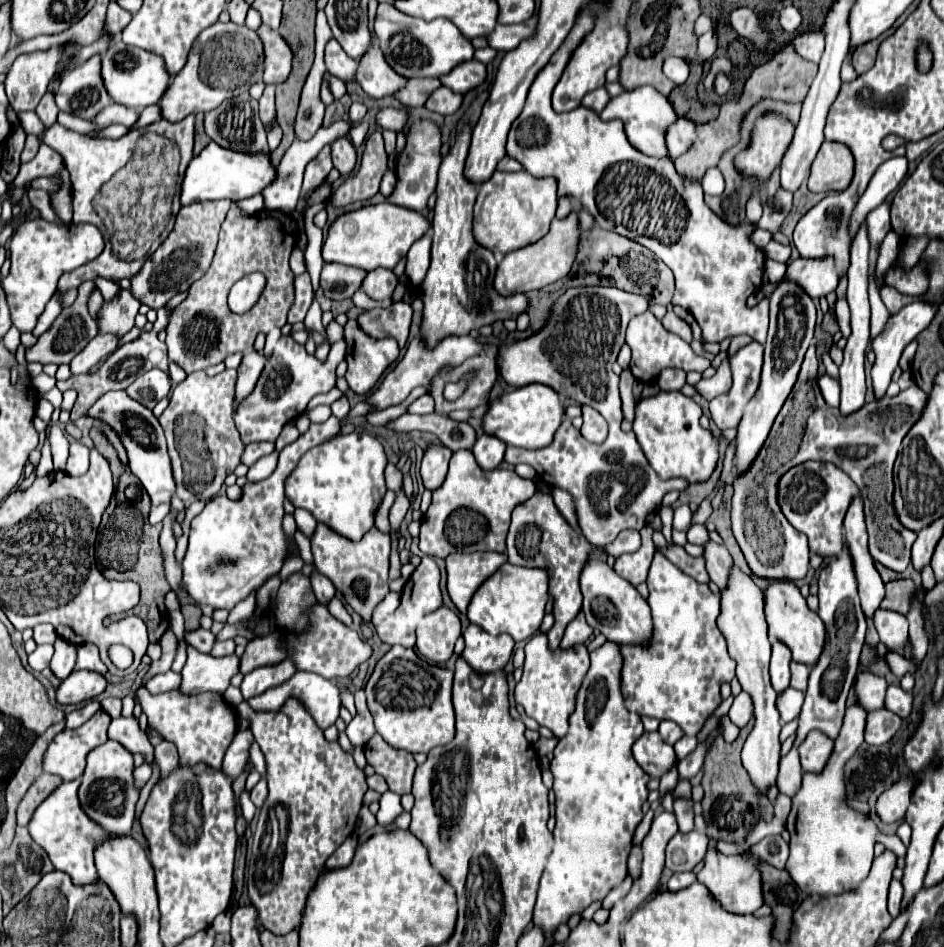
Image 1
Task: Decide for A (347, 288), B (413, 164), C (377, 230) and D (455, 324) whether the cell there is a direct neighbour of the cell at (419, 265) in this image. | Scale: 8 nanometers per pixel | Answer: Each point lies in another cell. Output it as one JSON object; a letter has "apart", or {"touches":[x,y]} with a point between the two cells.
{"A":"apart","B":"apart","C":{"touches":[415,241]},"D":{"touches":[429,261]}}

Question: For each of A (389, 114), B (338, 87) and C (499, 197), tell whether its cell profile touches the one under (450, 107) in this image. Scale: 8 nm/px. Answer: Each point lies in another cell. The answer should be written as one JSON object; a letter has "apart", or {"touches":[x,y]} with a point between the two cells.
{"A":"apart","B":"apart","C":"apart"}

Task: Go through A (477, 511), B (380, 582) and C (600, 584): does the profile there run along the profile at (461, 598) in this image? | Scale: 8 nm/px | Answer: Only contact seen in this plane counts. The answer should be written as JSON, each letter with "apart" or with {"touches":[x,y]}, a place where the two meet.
{"A":{"touches":[476,551]},"B":"apart","C":"apart"}

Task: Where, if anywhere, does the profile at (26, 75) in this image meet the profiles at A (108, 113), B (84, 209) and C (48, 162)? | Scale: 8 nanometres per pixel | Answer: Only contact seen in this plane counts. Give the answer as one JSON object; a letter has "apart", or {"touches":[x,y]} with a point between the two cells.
{"A":"apart","B":{"touches":[25,110]},"C":"apart"}

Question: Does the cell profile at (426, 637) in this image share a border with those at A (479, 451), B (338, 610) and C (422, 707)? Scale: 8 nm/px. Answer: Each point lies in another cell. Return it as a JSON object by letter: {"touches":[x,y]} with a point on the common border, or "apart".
{"A":"apart","B":"apart","C":{"touches":[426,660]}}

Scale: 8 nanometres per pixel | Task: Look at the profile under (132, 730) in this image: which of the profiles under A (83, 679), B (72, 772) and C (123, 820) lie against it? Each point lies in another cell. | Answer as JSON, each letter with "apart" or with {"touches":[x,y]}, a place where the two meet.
{"A":"apart","B":{"touches":[108,729]},"C":{"touches":[121,745]}}

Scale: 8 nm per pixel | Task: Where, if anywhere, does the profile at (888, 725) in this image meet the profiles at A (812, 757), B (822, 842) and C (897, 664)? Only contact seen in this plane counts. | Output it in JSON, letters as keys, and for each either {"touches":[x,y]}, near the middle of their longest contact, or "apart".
{"A":"apart","B":{"touches":[864,727]},"C":"apart"}

